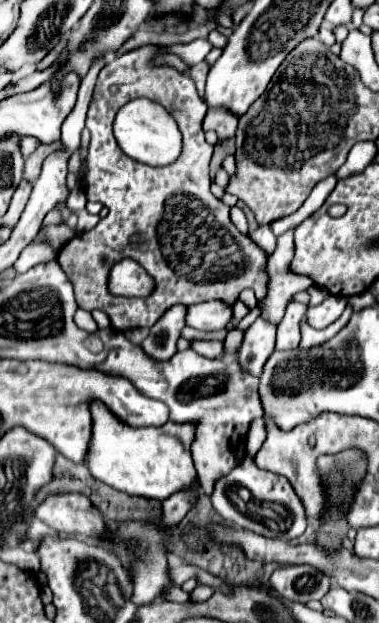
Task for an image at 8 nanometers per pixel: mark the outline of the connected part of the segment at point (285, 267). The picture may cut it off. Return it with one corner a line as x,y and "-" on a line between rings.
293,231
283,233
281,237
277,237
277,241
279,241
277,253
275,253
275,257
271,255
267,264
269,278
267,295
257,303
261,309
261,317
275,325
281,323
289,299
297,291
305,291
307,287
313,285
311,279
307,279
305,275
291,271
291,261
295,255

